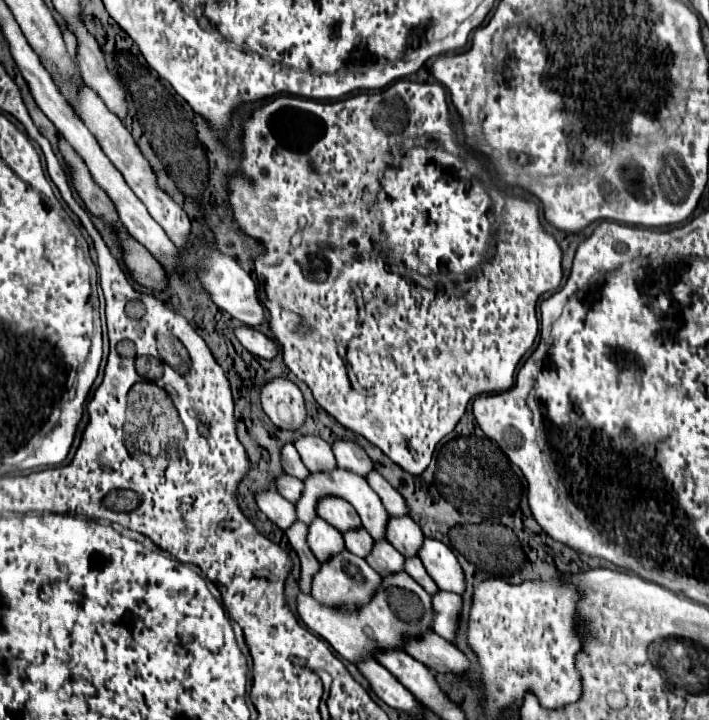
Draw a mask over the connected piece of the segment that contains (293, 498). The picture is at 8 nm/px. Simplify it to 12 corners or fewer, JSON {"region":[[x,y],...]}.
{"region":[[283,475],[277,491],[291,503],[301,495],[301,481]]}

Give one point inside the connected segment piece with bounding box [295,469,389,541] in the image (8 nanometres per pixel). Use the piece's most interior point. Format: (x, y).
(344, 484)

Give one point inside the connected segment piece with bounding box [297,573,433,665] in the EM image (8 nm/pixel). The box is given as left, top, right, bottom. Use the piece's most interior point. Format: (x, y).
(401, 607)

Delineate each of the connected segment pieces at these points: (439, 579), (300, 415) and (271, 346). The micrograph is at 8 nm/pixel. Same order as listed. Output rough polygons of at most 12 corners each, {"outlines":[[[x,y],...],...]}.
{"outlines":[[[425,539],[419,559],[439,589],[463,595],[455,553]],[[273,379],[261,405],[279,429],[297,431],[307,417],[295,383]],[[241,325],[235,335],[249,353],[275,359],[277,343]]]}

